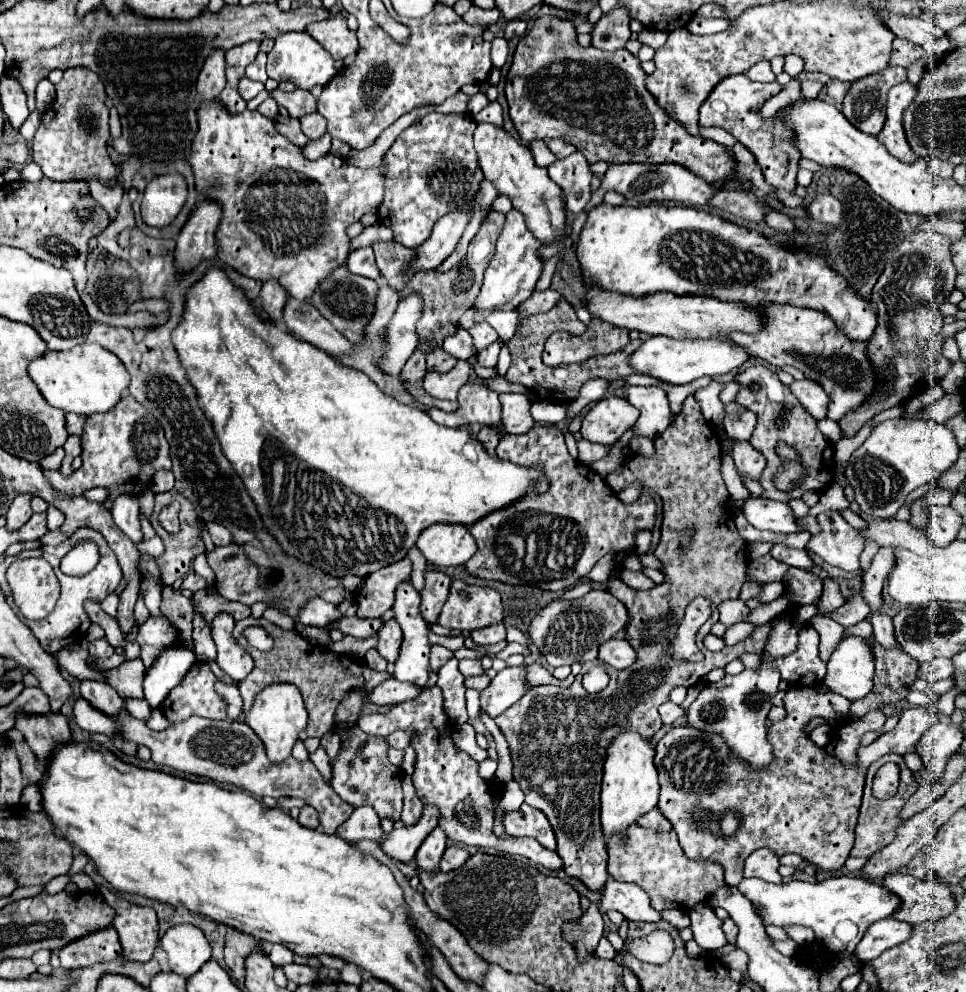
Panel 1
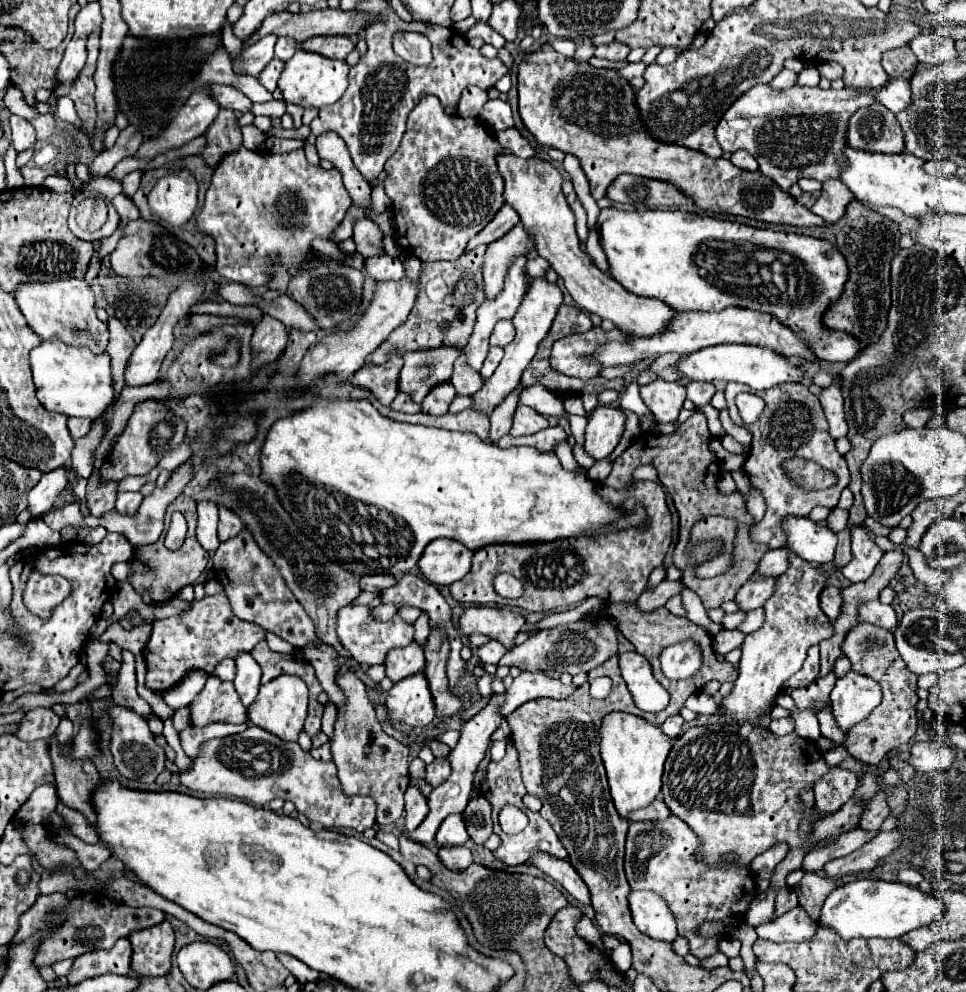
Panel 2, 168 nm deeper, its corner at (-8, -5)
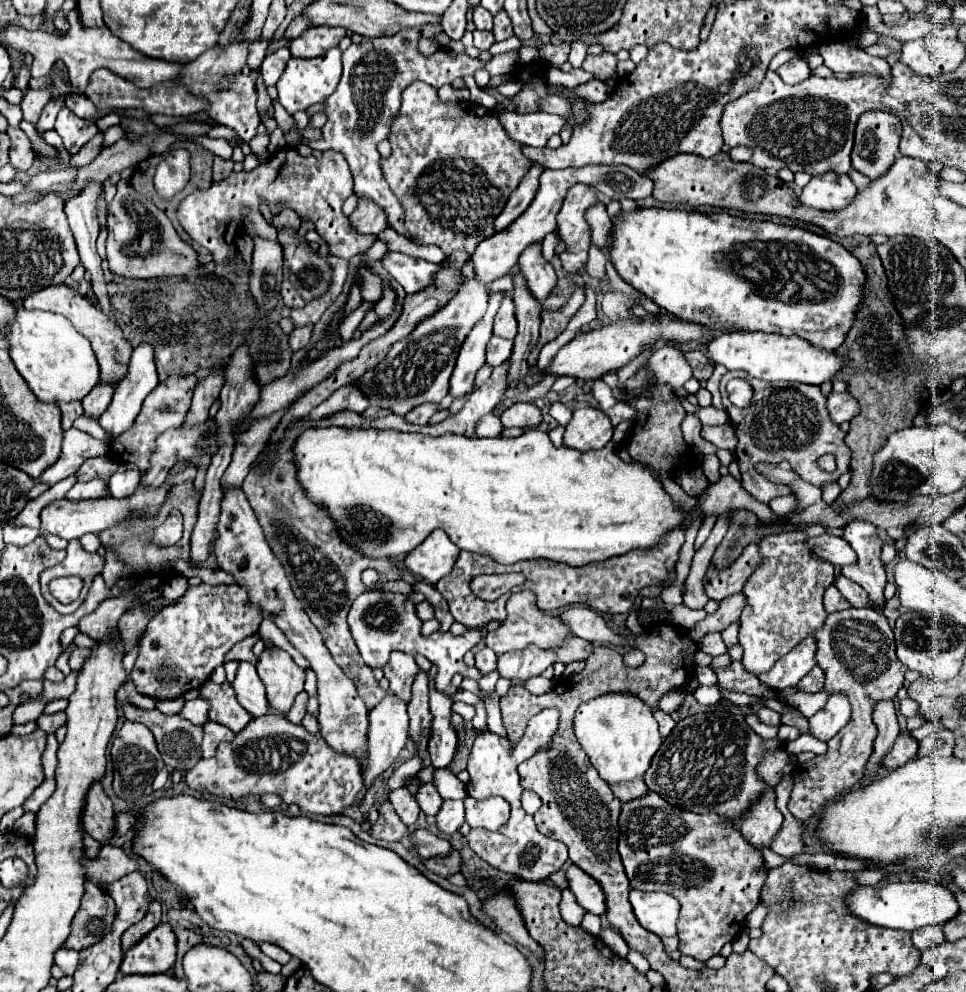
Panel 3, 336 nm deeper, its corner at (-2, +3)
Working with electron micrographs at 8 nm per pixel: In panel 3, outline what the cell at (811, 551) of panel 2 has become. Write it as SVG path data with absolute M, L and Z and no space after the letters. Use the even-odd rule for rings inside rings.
M826 533L826 535L820 535L816 539L810 539L808 547L816 557L820 557L820 559L836 565L836 567L856 563L854 549L842 537L834 537L834 535Z

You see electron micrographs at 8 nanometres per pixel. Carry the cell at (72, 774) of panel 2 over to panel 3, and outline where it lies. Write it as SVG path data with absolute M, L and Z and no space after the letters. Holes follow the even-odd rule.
M94 783L86 797L86 809L82 815L84 829L100 845L106 845L114 837L114 809L100 783Z

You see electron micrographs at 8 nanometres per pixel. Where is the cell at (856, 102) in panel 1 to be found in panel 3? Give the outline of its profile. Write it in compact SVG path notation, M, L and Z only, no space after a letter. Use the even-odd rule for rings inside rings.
M868 111L856 125L852 167L862 175L876 179L896 161L900 141L900 121L886 111Z

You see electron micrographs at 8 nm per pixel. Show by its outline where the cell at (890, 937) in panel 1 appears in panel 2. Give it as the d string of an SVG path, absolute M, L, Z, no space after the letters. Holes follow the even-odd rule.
M922 927L922 929L914 929L910 933L904 933L900 939L906 941L906 945L912 945L914 951L922 951L922 949L930 947L936 941L934 933L928 927Z

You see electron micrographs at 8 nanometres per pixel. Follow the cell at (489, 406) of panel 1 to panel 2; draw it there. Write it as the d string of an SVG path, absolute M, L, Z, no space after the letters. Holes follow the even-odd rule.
M544 277L530 281L526 299L522 301L518 313L516 313L514 319L512 319L512 325L516 327L516 337L514 337L514 341L504 349L506 355L504 355L504 359L500 361L500 365L498 365L498 369L494 371L494 375L492 375L490 379L486 379L484 385L482 385L482 389L476 391L476 393L470 397L474 409L478 409L480 413L490 415L490 413L506 399L506 395L518 387L520 377L522 377L526 365L530 365L532 357L536 355L538 343L540 343L540 341L546 337L546 333L550 331L550 325L552 325L552 321L554 321L554 317L556 317L560 305L562 305L562 291L560 291L556 285L550 285Z

